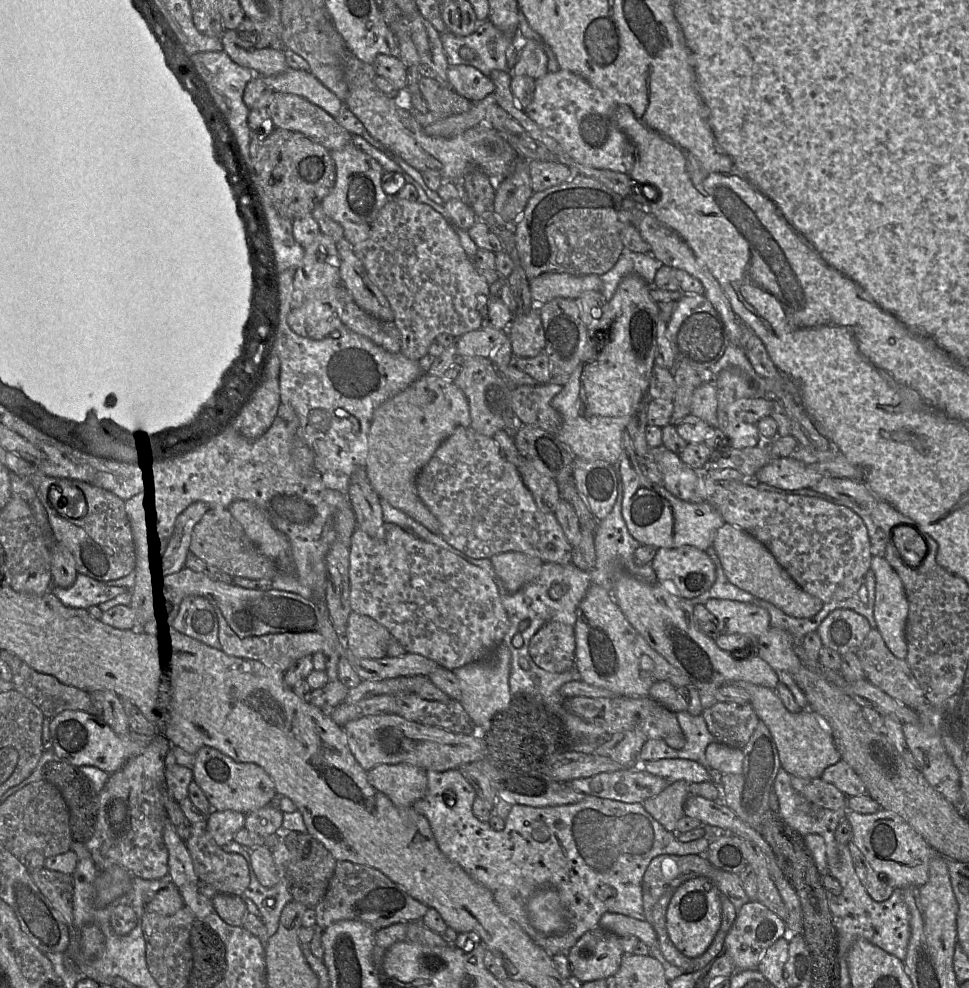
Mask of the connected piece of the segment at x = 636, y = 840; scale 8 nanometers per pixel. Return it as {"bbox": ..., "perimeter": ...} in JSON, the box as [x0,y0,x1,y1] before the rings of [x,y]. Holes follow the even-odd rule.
{"bbox":[412,769,710,956],"perimeter":[[[457,769],[444,772],[427,771],[427,783],[426,795],[412,806],[428,820],[440,851],[458,864],[474,881],[490,890],[501,911],[551,956],[567,954],[586,932],[599,927],[601,917],[607,912],[646,920],[642,882],[651,861],[666,854],[704,855],[710,844],[706,837],[687,843],[680,842],[676,833],[667,831],[646,811],[642,803],[623,803],[590,795],[569,805],[541,808],[512,805],[504,829],[496,831],[473,814],[472,806],[477,797],[475,790]],[[448,791],[455,794],[455,803],[452,806],[445,801]],[[542,887],[554,888],[568,913],[570,928],[561,935],[543,935],[530,922],[528,901]]]}

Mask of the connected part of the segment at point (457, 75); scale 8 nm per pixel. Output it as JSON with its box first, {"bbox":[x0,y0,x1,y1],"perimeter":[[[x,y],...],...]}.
{"bbox":[447,65,495,103],"perimeter":[[[469,65],[450,66],[447,70],[447,83],[458,95],[473,103],[484,99],[495,90],[489,76]]]}

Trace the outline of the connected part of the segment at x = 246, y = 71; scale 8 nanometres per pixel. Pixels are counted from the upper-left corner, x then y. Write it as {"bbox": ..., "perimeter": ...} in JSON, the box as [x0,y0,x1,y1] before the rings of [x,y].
{"bbox":[190,50,256,167],"perimeter":[[[223,50],[199,52],[192,54],[190,57],[198,73],[206,82],[216,103],[225,113],[229,124],[236,135],[241,152],[250,167],[251,130],[248,126],[250,109],[243,101],[243,94],[246,85],[253,79],[256,73],[249,68],[236,64]]]}

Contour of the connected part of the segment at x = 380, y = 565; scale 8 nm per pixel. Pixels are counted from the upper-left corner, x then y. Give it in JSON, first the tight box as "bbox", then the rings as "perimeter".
{"bbox":[349,523,510,670],"perimeter":[[[384,523],[383,539],[370,537],[361,529],[355,529],[351,536],[349,550],[349,580],[350,606],[352,612],[367,615],[383,625],[387,628],[391,636],[397,639],[408,653],[420,654],[436,661],[440,666],[450,670],[455,670],[472,662],[492,659],[497,647],[502,643],[505,634],[510,628],[508,614],[501,603],[498,588],[494,580],[486,571],[444,548],[421,540],[411,532],[407,532],[392,523]]]}

